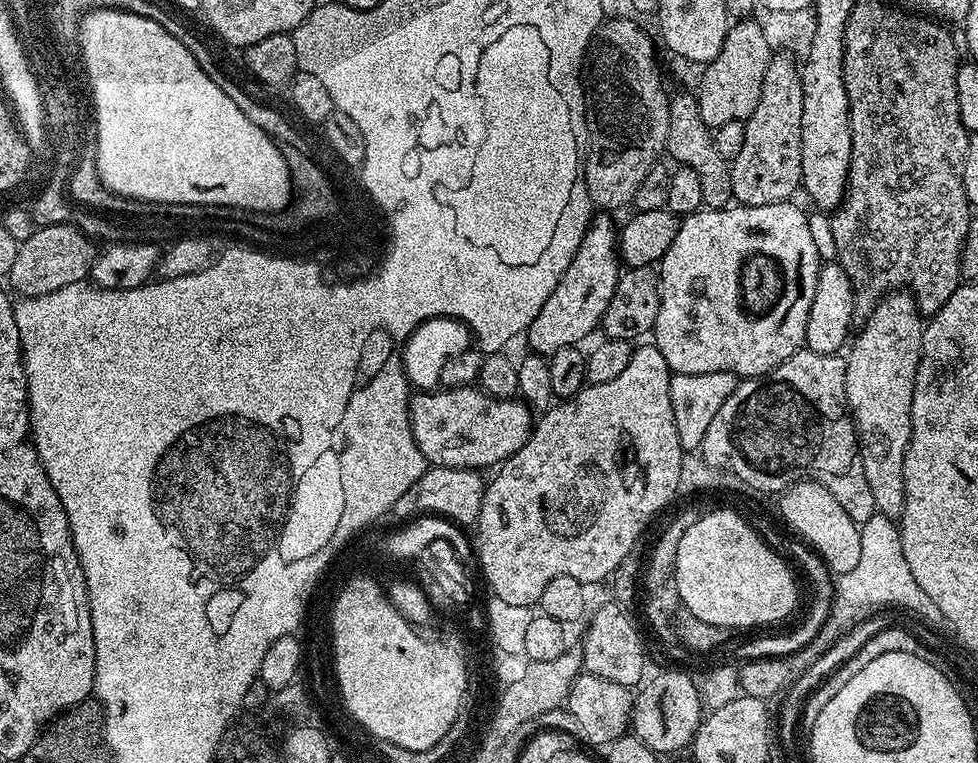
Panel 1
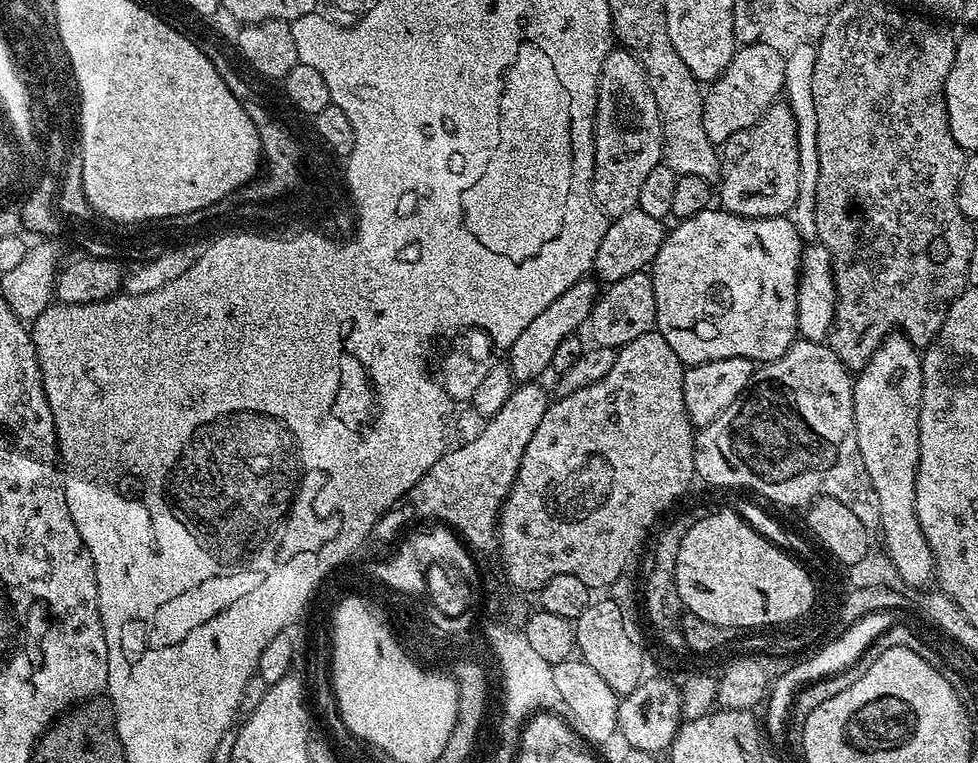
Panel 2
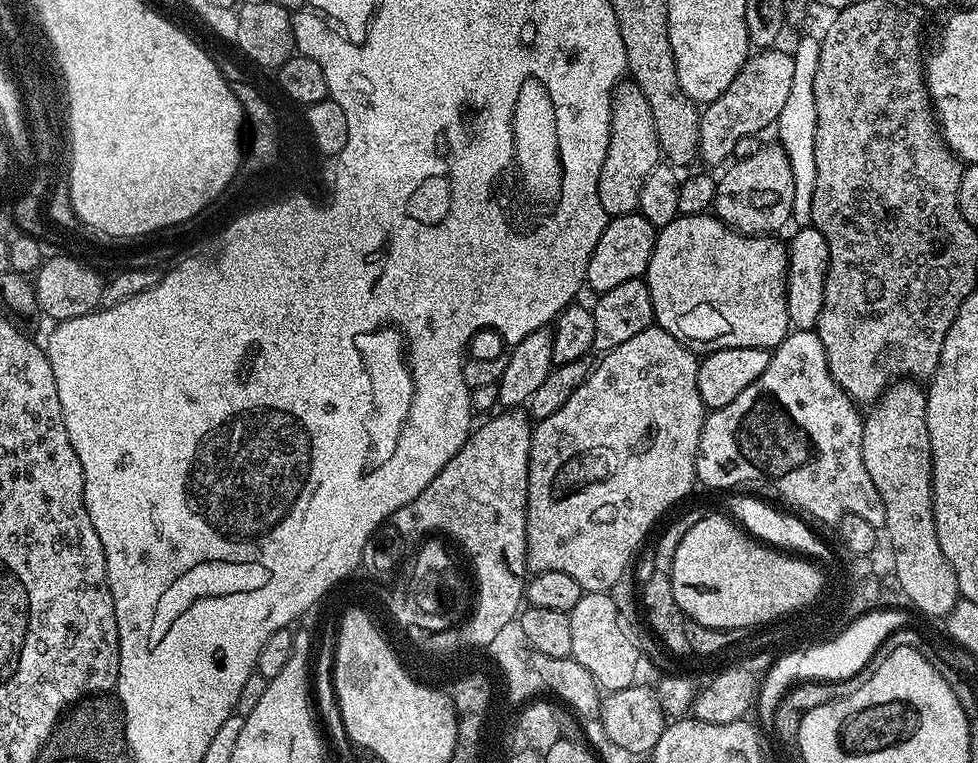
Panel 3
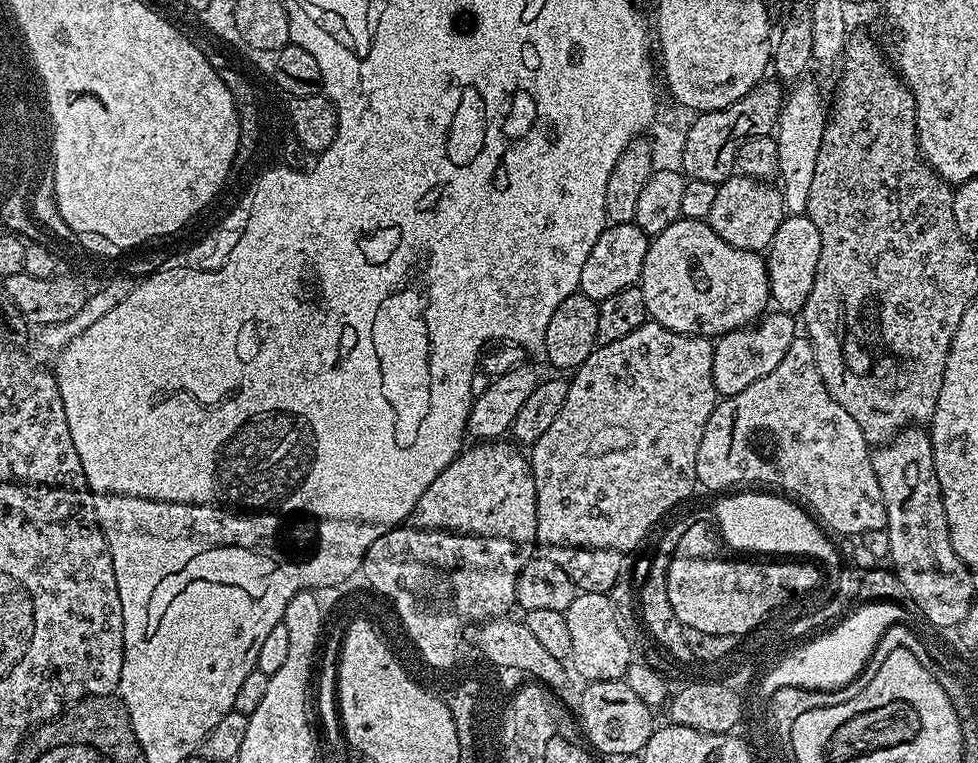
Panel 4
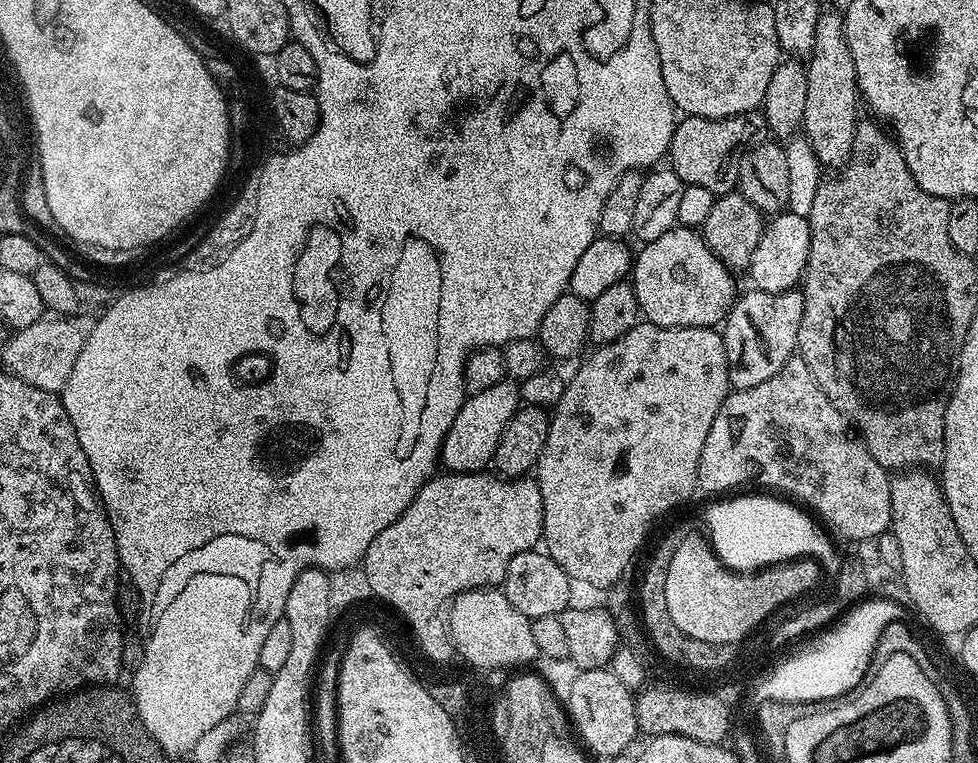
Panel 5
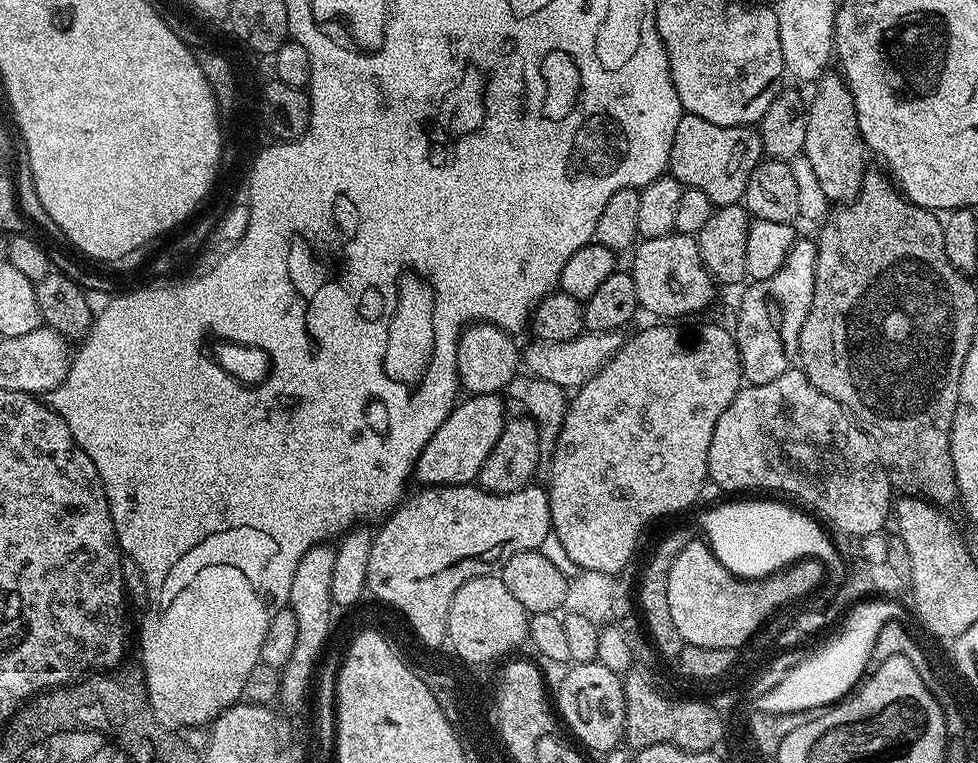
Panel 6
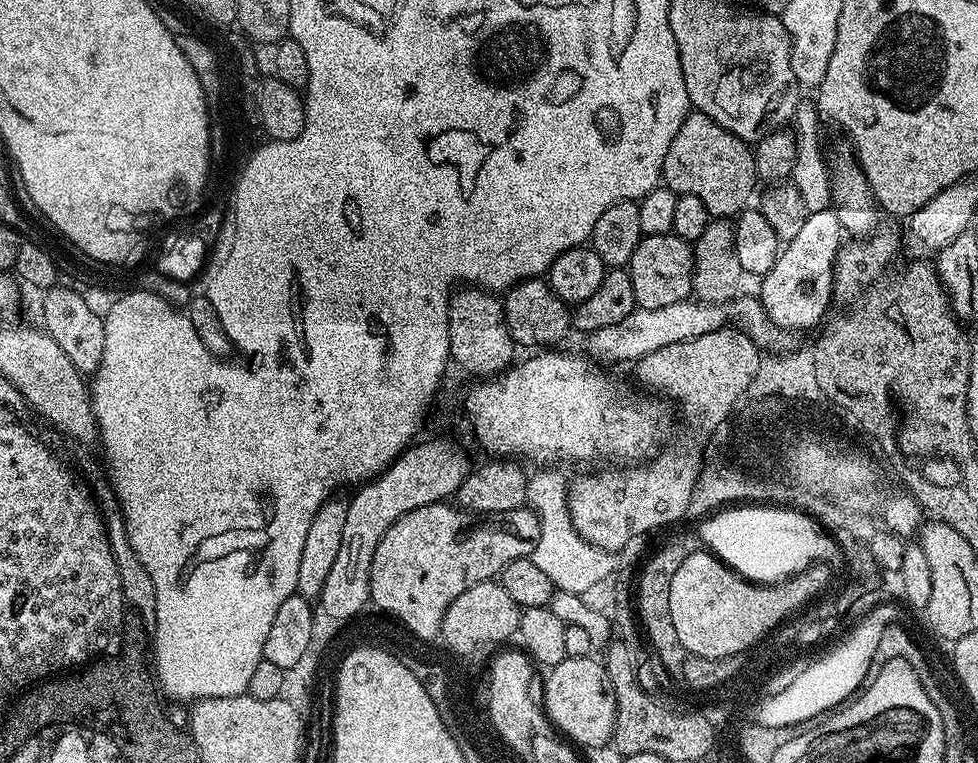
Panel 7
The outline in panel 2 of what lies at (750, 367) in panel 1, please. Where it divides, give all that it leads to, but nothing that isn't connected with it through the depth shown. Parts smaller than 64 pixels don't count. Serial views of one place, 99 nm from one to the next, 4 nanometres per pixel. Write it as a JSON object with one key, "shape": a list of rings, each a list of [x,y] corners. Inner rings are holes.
{"shape":[[[710,206],[706,210],[702,210],[702,214],[694,214],[694,218],[686,218],[679,221],[675,225],[677,228],[667,233],[662,242],[662,246],[658,250],[658,254],[652,259],[650,265],[650,275],[654,282],[654,302],[656,303],[656,327],[655,331],[662,334],[662,338],[666,338],[666,342],[670,342],[670,350],[674,350],[674,354],[678,354],[678,358],[686,366],[690,364],[701,364],[702,362],[714,362],[718,358],[746,358],[753,362],[767,362],[770,360],[777,360],[782,354],[786,354],[786,350],[797,339],[798,333],[796,330],[796,323],[798,322],[798,286],[800,285],[800,255],[802,253],[802,241],[795,223],[788,216],[771,216],[770,218],[746,218],[745,216],[736,216],[733,212],[725,212],[719,207]]]}

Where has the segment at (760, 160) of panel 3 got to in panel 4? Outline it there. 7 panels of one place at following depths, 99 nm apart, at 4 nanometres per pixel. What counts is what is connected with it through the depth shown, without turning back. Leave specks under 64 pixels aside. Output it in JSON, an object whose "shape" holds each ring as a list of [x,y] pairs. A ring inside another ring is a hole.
{"shape":[[[733,174],[719,185],[714,207],[710,209],[706,223],[714,230],[714,234],[718,234],[718,238],[722,238],[722,242],[738,250],[763,253],[770,246],[785,215],[784,199],[780,196],[779,187],[749,176]]]}

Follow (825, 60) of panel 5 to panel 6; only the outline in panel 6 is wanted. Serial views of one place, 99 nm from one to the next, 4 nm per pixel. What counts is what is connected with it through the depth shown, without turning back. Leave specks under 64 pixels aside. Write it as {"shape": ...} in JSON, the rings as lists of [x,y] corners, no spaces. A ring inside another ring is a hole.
{"shape":[[[824,74],[819,80],[815,81],[814,88],[816,93],[813,94],[812,100],[807,101],[808,106],[808,121],[806,122],[806,142],[804,143],[804,150],[802,155],[810,162],[810,166],[814,169],[814,174],[818,177],[818,183],[822,186],[822,194],[826,194],[826,198],[830,202],[847,202],[853,200],[860,192],[860,187],[864,181],[864,173],[866,171],[866,165],[864,165],[864,156],[866,157],[866,145],[862,134],[860,133],[860,127],[858,126],[858,114],[856,113],[856,107],[854,106],[854,98],[850,94],[848,85],[844,82],[843,75],[835,74],[836,76],[830,76],[830,74]]]}

